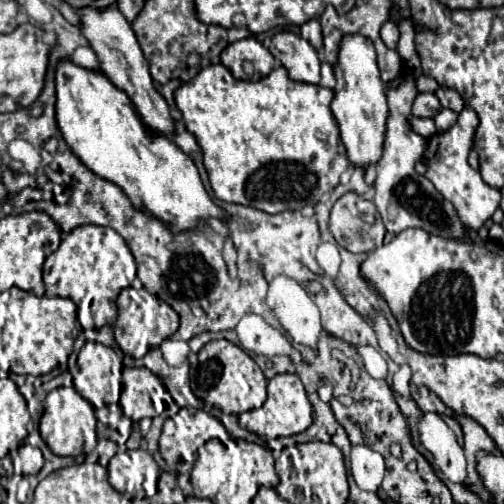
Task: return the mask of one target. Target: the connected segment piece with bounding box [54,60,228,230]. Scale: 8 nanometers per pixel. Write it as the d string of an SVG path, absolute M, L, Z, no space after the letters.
M60 60L54 82L56 122L66 144L94 174L118 184L138 210L160 218L172 230L196 228L198 218L224 220L228 216L204 190L190 156L170 138L150 134L130 98L106 74L82 68L72 60Z

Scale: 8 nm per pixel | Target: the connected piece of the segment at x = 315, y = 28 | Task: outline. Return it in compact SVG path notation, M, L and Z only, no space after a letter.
M316 18L308 20L306 24L300 26L300 34L304 40L308 40L314 48L320 48L322 46L322 28L320 28L320 22Z

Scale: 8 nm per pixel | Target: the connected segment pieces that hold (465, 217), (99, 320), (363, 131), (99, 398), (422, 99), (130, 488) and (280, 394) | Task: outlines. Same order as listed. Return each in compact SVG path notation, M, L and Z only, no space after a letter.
M466 106L458 116L456 126L452 126L446 132L436 132L434 136L428 138L426 152L424 152L424 162L428 166L424 176L434 184L434 188L448 202L454 204L462 224L468 228L474 228L474 230L478 230L500 206L500 190L488 186L482 180L482 176L476 170L472 170L468 164L468 154L472 150L476 128L478 128L478 116L472 108Z
M84 224L74 228L62 238L62 244L44 262L46 296L66 296L76 304L78 320L82 328L112 326L118 316L116 298L122 288L128 288L127 276L137 277L137 265L124 242L124 238L112 228Z
M348 34L340 42L338 60L334 64L336 88L332 100L332 114L340 126L340 138L346 146L348 160L354 166L370 166L378 162L386 118L388 118L388 104L386 104L386 84L380 78L380 70L376 66L376 52L374 44L362 34Z
M86 342L77 357L79 372L71 372L78 393L95 409L119 402L122 358L100 342Z
M420 92L414 100L414 106L412 106L412 116L416 118L436 118L436 114L442 110L436 94L430 94L430 92Z
M118 452L108 464L108 482L128 500L144 498L142 472L132 464L128 452Z
M276 374L268 382L268 400L264 402L264 406L258 410L240 414L238 422L246 430L250 430L266 440L280 438L280 436L292 436L292 434L304 432L312 424L312 404L308 402L304 386L296 374Z

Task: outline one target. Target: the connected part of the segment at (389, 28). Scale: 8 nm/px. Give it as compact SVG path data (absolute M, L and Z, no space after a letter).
M386 22L384 28L382 28L382 40L384 40L384 44L386 44L390 50L396 50L398 38L400 38L398 26L396 26L394 22Z

